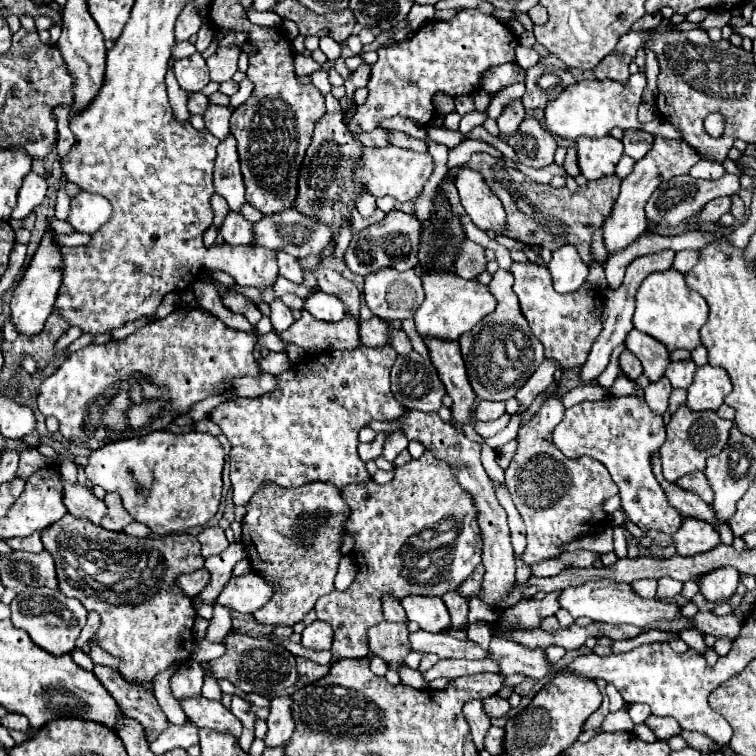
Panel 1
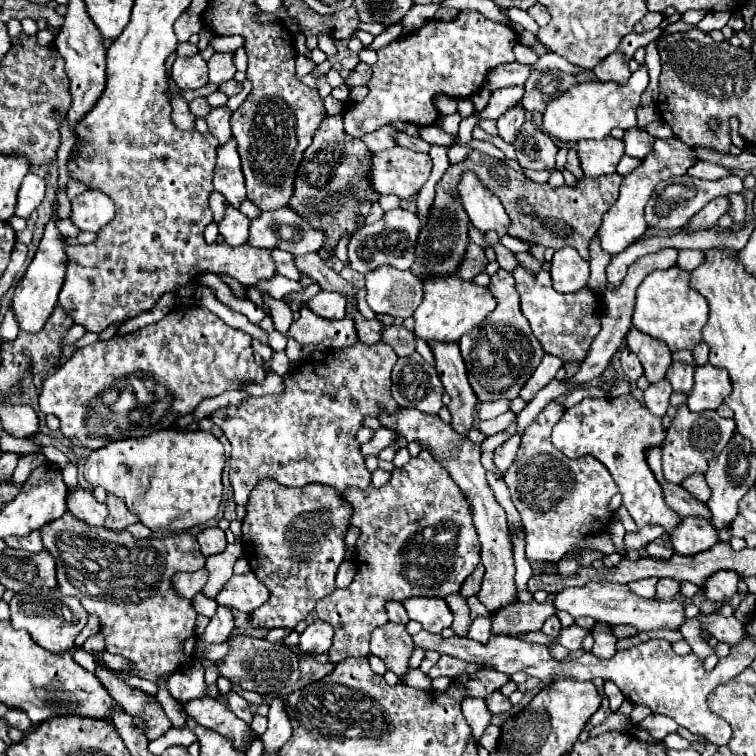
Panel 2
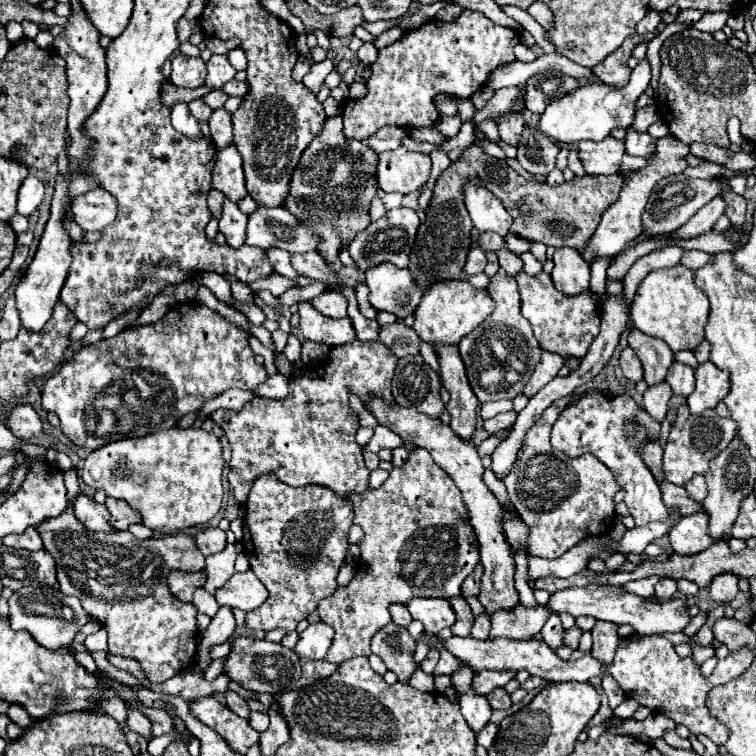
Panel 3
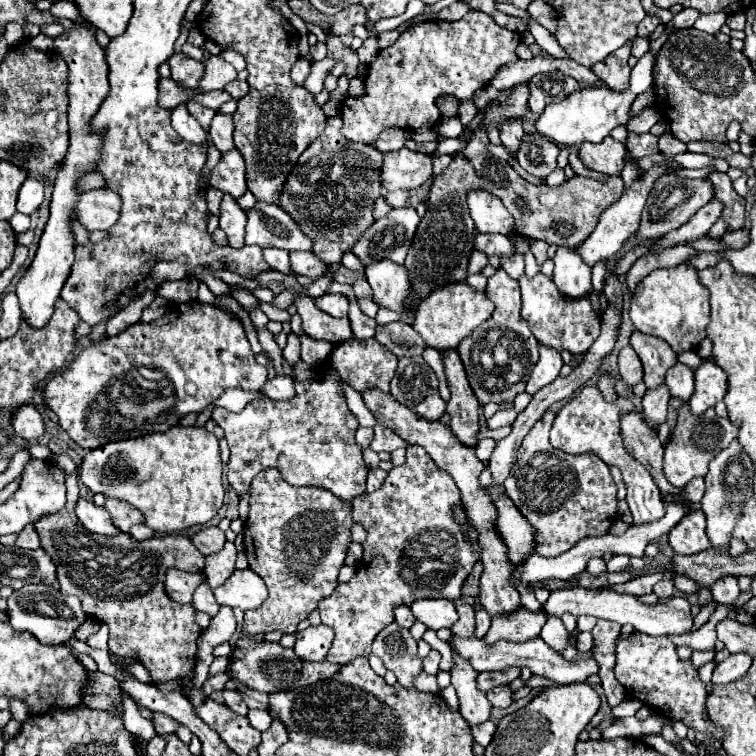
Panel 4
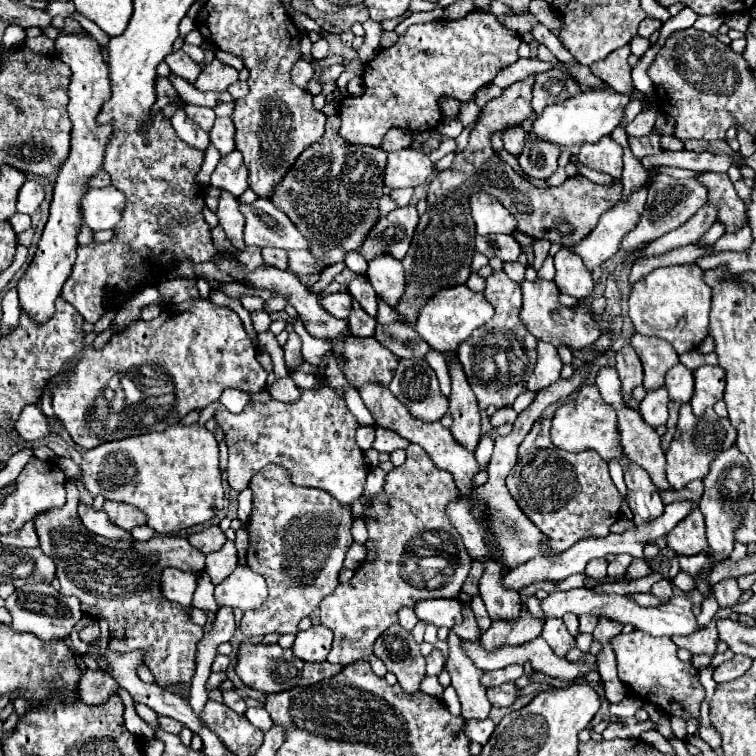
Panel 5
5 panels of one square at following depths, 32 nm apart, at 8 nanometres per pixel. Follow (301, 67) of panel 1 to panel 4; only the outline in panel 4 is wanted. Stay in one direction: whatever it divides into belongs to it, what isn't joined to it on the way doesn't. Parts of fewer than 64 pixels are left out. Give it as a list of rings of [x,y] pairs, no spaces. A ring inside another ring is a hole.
[[[298,58],[291,70],[291,78],[298,85],[304,85],[304,82],[311,70],[310,58]]]

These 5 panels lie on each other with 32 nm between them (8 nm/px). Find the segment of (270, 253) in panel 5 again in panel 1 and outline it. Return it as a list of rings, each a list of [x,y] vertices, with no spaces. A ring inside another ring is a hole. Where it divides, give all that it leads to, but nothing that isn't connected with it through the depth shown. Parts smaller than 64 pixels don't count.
[[[276,252],[276,258],[278,258],[278,266],[280,266],[280,276],[288,278],[290,282],[300,284],[300,282],[302,282],[304,272],[302,272],[300,264],[296,262],[296,258],[288,256],[286,252]]]

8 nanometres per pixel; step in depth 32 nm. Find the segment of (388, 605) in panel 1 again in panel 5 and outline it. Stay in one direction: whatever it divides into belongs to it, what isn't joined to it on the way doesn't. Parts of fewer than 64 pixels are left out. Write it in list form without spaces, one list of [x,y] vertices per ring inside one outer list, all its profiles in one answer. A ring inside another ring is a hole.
[[[402,608],[402,612],[400,612],[400,626],[402,626],[402,628],[412,630],[418,622],[420,622],[420,620],[418,620],[418,616],[416,616],[416,612],[414,612],[412,608]]]

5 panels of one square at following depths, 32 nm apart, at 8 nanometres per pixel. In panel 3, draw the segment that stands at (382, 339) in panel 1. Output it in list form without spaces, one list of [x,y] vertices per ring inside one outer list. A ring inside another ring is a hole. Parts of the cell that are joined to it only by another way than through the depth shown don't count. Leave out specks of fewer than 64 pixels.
[[[340,285],[332,290],[340,292],[343,294],[348,301],[347,315],[350,316],[352,320],[352,326],[356,330],[356,338],[358,340],[376,340],[378,336],[378,322],[376,320],[368,320],[362,316],[362,312],[358,310],[358,303],[355,296],[355,291],[352,287],[347,285]]]

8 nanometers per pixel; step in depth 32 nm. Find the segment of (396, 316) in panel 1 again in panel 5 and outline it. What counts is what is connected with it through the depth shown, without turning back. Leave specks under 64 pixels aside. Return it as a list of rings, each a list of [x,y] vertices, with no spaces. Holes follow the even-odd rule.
[[[376,256],[376,260],[368,264],[368,280],[376,294],[392,308],[404,294],[404,268],[394,256]]]

